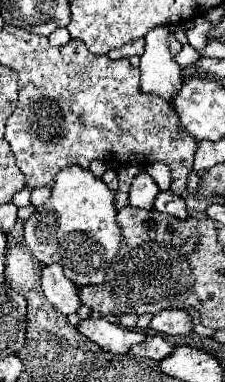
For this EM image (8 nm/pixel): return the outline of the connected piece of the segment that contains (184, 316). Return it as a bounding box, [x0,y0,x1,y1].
[149,310,193,336]

